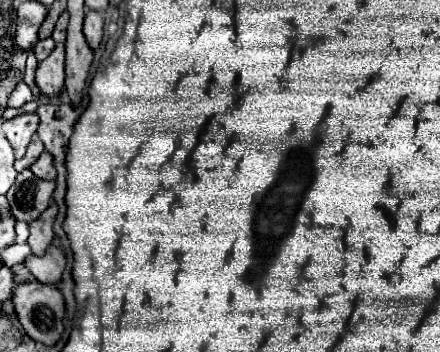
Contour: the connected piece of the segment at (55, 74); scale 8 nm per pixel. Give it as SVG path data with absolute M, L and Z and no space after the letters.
M56 43L54 51L38 63L34 71L34 81L40 93L52 97L64 87L64 43Z

